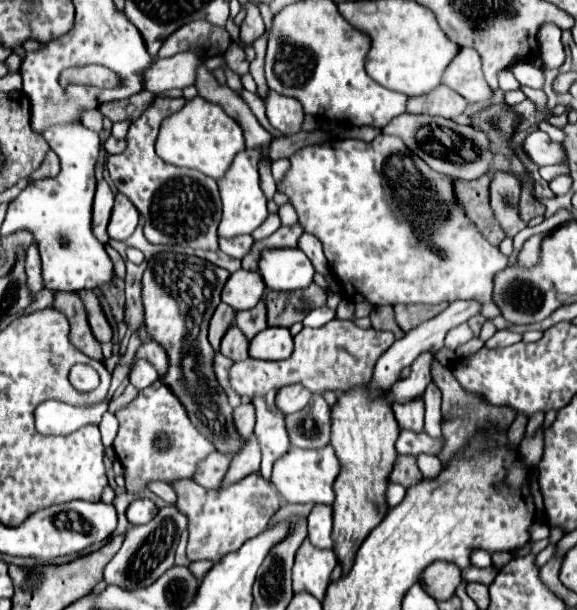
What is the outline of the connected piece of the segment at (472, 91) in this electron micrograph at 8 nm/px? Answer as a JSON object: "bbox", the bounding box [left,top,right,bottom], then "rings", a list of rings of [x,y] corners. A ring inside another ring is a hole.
{"bbox":[443,48,493,102],"rings":[[[461,48],[447,74],[443,74],[443,84],[459,92],[467,102],[489,102],[493,98],[493,90],[481,72],[481,58],[473,48]]]}

